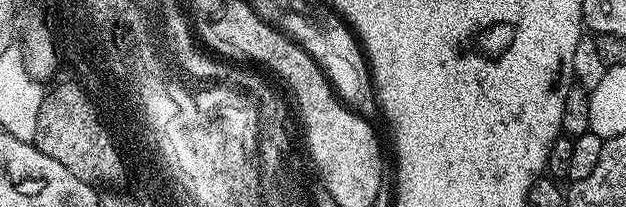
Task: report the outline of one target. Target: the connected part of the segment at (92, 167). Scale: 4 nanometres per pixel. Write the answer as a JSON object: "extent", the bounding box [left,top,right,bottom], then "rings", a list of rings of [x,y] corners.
{"extent":[33,83,126,184],"rings":[[[66,83],[55,84],[45,92],[39,104],[33,145],[83,181],[95,184],[116,183],[126,175],[125,160],[106,139],[92,111],[76,87]]]}

